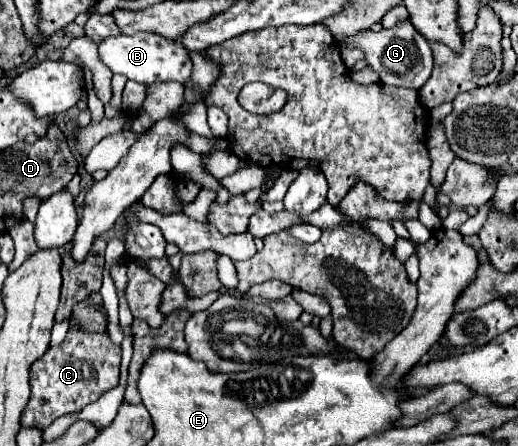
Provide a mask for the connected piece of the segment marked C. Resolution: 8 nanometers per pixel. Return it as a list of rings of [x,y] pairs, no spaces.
[[[72,327],[58,347],[50,347],[30,367],[30,401],[22,411],[22,425],[46,429],[62,415],[78,413],[84,405],[94,403],[100,393],[118,385],[120,379],[120,347],[108,335],[88,333]]]

